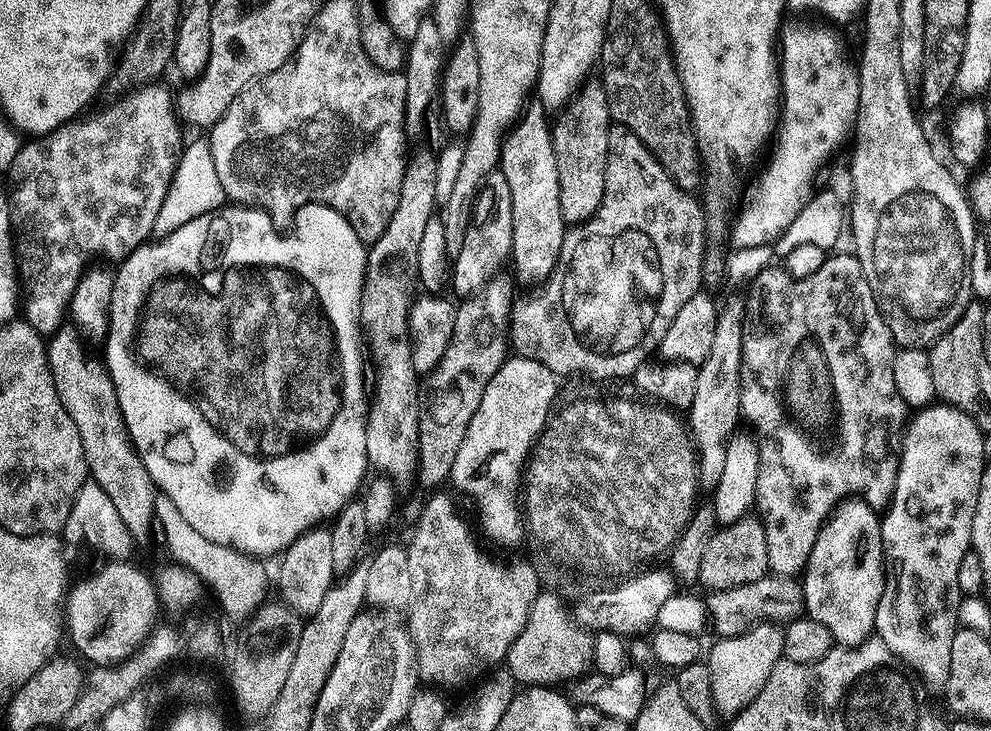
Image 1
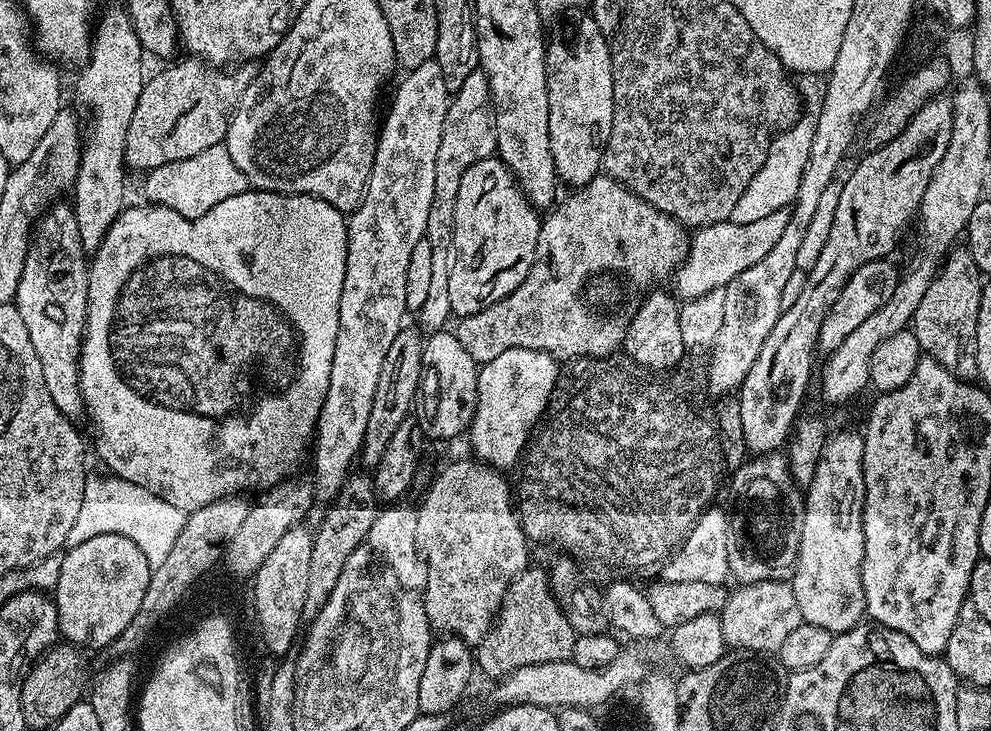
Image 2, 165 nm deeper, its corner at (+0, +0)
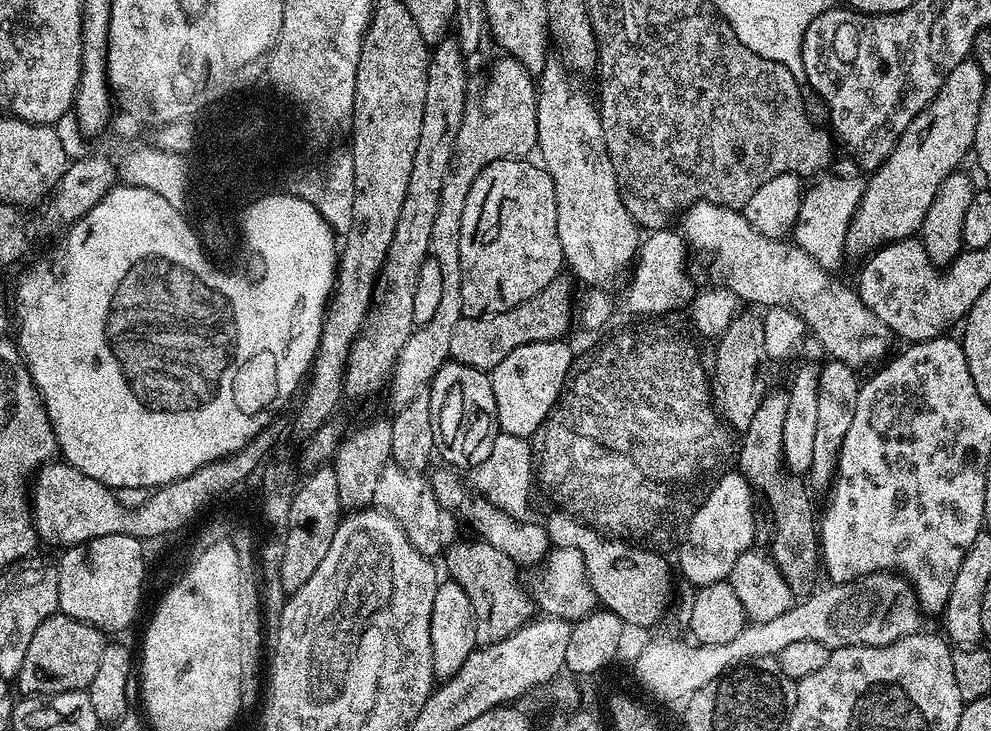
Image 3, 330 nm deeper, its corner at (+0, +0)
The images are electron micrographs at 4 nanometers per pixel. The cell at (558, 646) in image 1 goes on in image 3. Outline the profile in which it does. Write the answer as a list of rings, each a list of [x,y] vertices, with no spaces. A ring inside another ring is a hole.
[[[471,538],[449,543],[443,553],[442,561],[448,567],[447,575],[470,598],[474,614],[474,630],[477,645],[493,644],[518,630],[534,616],[534,600],[520,585],[518,565],[502,550],[490,546],[485,540]]]

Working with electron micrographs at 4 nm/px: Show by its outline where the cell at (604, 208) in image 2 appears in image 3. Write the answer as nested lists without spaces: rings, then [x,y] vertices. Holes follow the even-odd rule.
[[[561,274],[550,282],[534,298],[522,302],[505,312],[493,316],[464,316],[450,336],[449,357],[459,364],[491,370],[510,354],[510,350],[518,350],[518,346],[526,346],[530,342],[546,342],[553,340],[556,333],[562,330],[562,318],[556,318],[556,292],[573,293],[574,284],[567,275]]]

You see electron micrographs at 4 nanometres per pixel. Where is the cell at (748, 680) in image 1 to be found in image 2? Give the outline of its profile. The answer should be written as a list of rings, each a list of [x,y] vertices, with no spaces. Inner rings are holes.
[[[767,580],[753,584],[740,584],[737,592],[727,597],[724,607],[718,615],[722,622],[722,638],[729,649],[757,654],[779,653],[783,640],[801,624],[798,601],[794,598],[794,590],[788,580]]]

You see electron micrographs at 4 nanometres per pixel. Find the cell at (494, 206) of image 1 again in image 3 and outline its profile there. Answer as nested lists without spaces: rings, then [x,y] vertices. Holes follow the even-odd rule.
[[[509,158],[499,160],[490,166],[486,166],[474,178],[474,186],[470,186],[470,194],[466,194],[466,206],[462,209],[462,230],[458,238],[458,254],[462,262],[462,310],[464,316],[493,316],[499,312],[510,310],[538,294],[550,282],[561,275],[565,267],[564,255],[562,254],[562,242],[558,242],[558,202],[554,198],[554,182],[550,174],[539,163],[531,164],[528,158]]]

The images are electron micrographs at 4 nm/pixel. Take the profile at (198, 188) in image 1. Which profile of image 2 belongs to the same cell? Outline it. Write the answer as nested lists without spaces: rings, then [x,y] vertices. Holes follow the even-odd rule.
[[[223,144],[210,146],[210,150],[202,150],[202,154],[196,154],[194,158],[153,168],[143,179],[144,196],[148,199],[145,201],[149,205],[169,208],[187,220],[202,218],[202,214],[214,210],[218,202],[226,202],[226,198],[234,198],[250,188],[246,174],[234,166],[234,158],[230,158]]]

